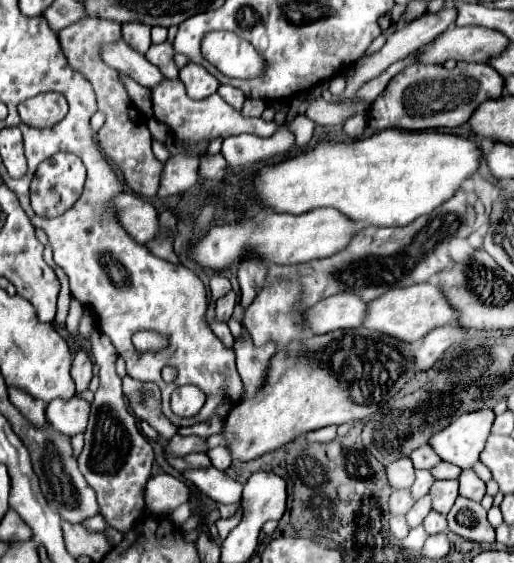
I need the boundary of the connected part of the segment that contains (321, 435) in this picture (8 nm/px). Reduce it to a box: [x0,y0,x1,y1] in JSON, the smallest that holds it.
[304,427,336,443]

